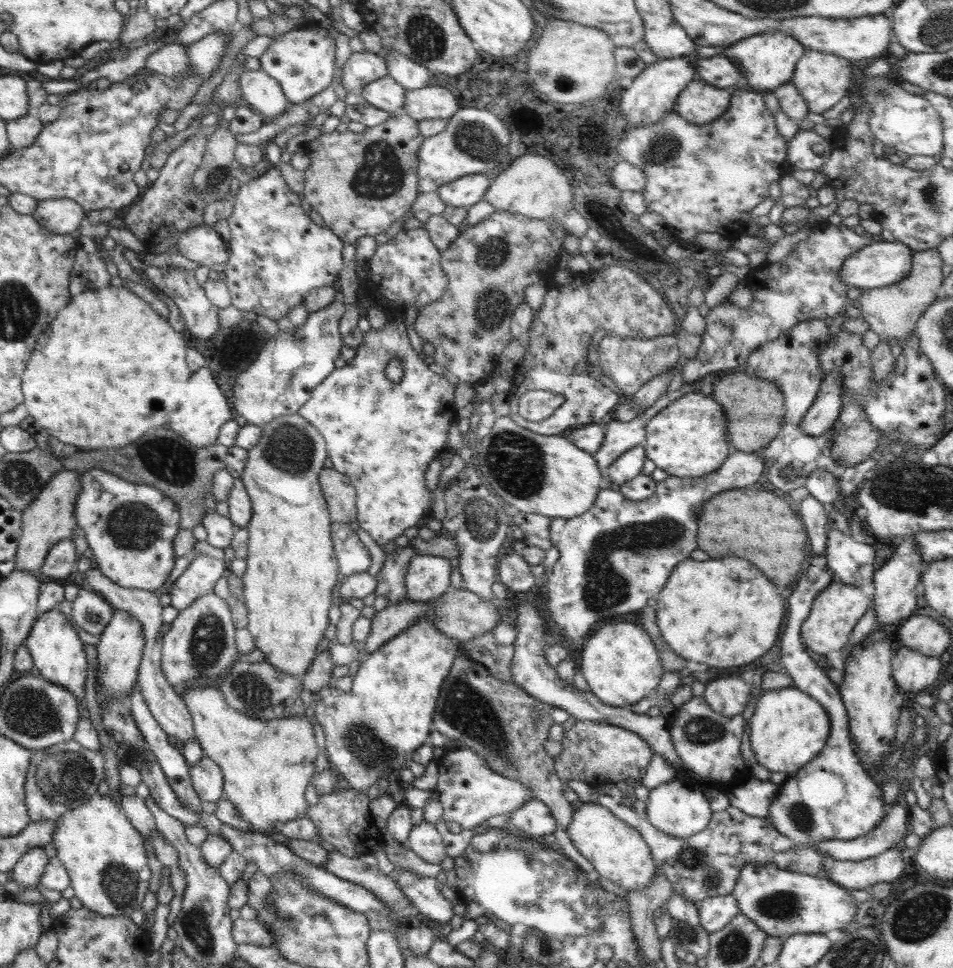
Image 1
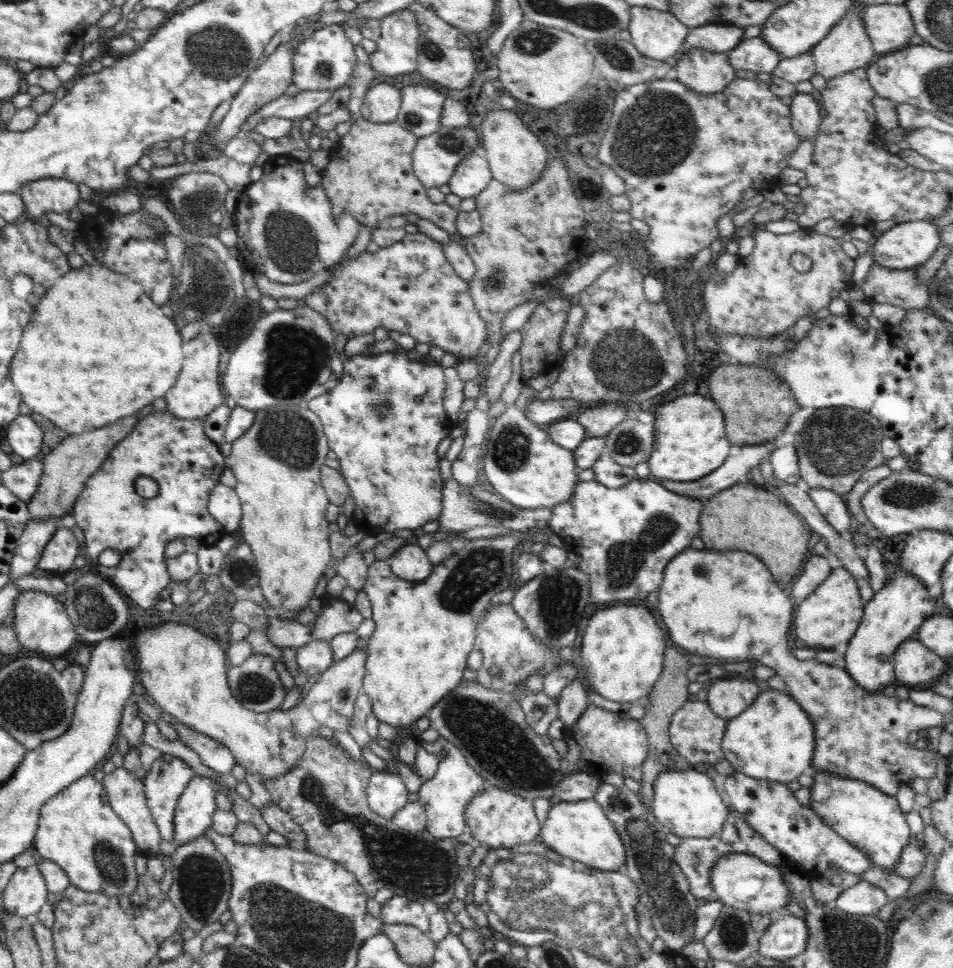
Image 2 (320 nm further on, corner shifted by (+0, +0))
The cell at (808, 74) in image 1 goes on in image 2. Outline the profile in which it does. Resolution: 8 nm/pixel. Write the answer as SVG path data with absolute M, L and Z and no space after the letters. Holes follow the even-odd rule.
M854 3L846 16L836 26L832 26L832 30L817 45L811 47L815 72L824 76L826 80L829 81L849 70L866 68L877 58L870 37L864 30L862 18L858 16L858 11L864 7L863 4Z

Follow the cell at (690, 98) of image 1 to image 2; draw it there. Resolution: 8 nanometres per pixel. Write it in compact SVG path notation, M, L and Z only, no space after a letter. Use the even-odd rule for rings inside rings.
M688 49L677 58L675 78L702 94L721 93L737 77L727 53L704 49Z

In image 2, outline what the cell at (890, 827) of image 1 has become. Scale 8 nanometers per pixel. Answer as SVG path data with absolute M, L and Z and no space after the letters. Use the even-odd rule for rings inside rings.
M734 771L733 774L724 778L724 792L728 796L731 808L746 819L746 822L752 827L752 830L758 831L758 834L770 843L778 853L782 855L785 865L794 869L796 873L808 879L821 877L829 868L838 868L843 872L862 875L870 866L870 861L866 855L858 848L852 847L844 838L836 834L824 821L810 808L802 806L796 798L795 792L790 790L784 783L766 780L764 778L752 778L742 772Z

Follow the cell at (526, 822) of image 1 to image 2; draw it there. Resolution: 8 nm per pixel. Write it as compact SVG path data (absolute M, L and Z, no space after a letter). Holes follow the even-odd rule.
M488 786L470 800L465 808L465 821L468 832L479 844L486 844L487 849L510 849L516 844L535 841L541 829L530 799L496 786Z

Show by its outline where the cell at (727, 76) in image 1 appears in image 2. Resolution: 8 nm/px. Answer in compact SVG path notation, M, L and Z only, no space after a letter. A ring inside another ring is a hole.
M762 37L745 38L727 52L727 59L736 70L772 74L781 56Z

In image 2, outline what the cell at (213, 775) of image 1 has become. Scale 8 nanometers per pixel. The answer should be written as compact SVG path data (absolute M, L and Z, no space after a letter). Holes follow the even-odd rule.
M196 775L186 785L184 792L178 799L178 804L174 813L174 844L180 847L180 844L190 843L211 828L213 814L217 811L215 801L216 793L219 792L217 782L211 776Z

